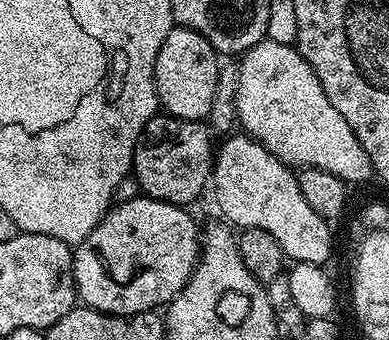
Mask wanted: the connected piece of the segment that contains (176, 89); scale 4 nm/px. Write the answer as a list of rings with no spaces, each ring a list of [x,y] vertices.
[[[174,26],[155,57],[155,85],[157,102],[168,114],[180,119],[200,119],[205,121],[211,113],[215,98],[219,68],[219,53],[195,29]]]

